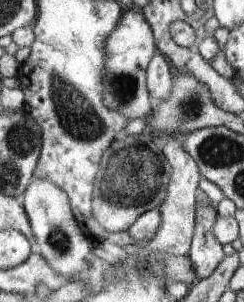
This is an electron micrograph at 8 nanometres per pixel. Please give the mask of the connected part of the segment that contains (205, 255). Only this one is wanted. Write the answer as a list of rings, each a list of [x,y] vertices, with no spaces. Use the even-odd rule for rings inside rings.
[[[200,194],[196,203],[195,233],[188,254],[199,280],[212,276],[225,257],[222,243],[215,235],[215,224],[219,219],[216,206],[208,196]]]

